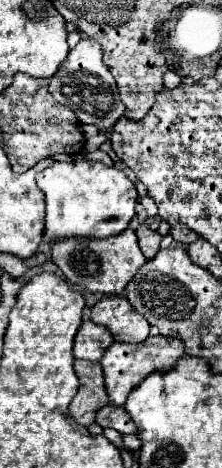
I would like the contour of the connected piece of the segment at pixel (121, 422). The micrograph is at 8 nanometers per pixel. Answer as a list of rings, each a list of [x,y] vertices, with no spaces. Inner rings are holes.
[[[104,406],[98,414],[96,414],[96,424],[100,424],[102,428],[114,428],[120,434],[136,434],[138,428],[132,422],[130,414],[122,408],[122,406]]]

